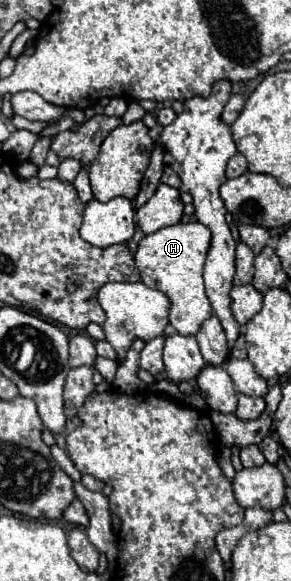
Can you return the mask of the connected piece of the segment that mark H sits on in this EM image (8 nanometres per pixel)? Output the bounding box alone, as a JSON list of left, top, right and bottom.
[135,222,213,336]

